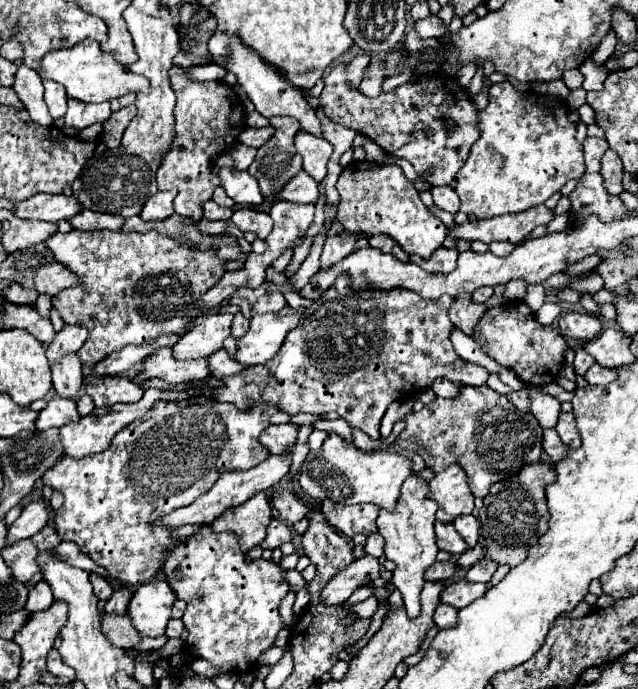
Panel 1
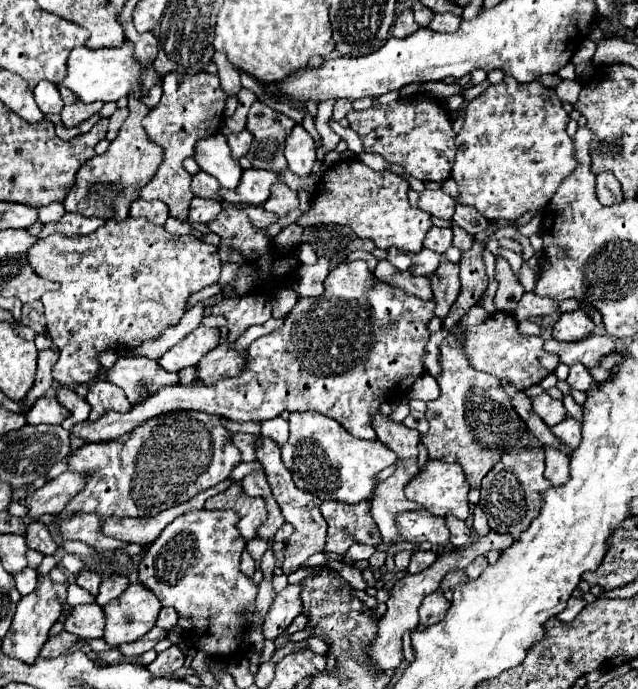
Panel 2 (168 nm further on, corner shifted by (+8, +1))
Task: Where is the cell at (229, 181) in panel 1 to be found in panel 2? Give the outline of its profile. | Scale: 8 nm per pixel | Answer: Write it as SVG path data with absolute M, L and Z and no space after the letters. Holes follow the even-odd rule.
M222 133L210 135L202 141L198 141L194 159L200 165L200 169L210 173L212 177L216 177L222 187L226 187L226 189L238 187L242 167L238 161L232 159L230 147Z

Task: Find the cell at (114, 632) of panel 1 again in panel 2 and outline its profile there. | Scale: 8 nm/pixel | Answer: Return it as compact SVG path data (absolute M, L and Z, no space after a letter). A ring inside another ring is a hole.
M98 603L76 605L74 611L70 611L70 619L64 619L62 625L64 625L64 631L78 637L86 637L86 639L102 637L102 631L104 631L102 607L98 607Z

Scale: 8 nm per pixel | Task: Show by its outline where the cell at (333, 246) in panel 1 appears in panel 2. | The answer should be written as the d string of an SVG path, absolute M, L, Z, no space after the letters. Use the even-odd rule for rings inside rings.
M318 259L316 265L302 265L298 269L298 279L294 283L294 291L298 297L318 297L322 295L324 279L330 273L330 261L328 259Z

